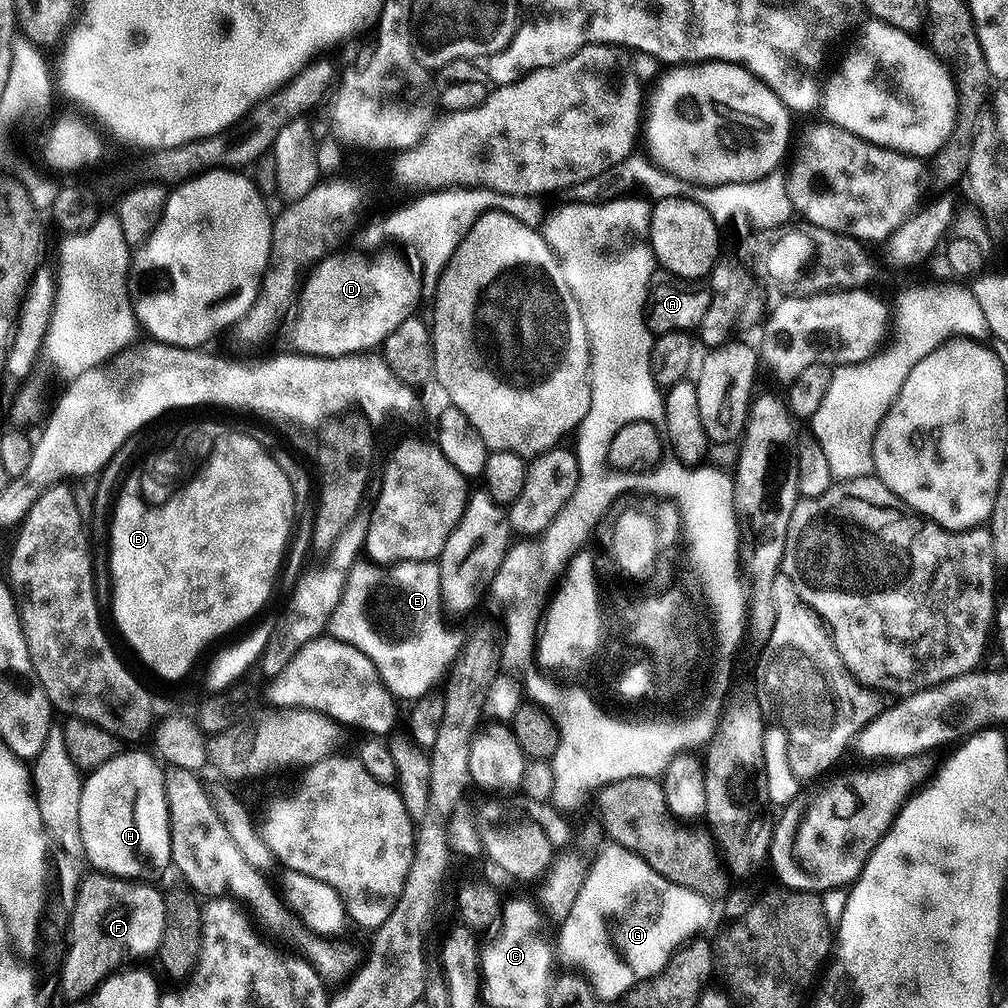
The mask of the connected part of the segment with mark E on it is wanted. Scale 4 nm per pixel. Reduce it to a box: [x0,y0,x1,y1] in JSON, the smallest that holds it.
[330,560,461,702]

